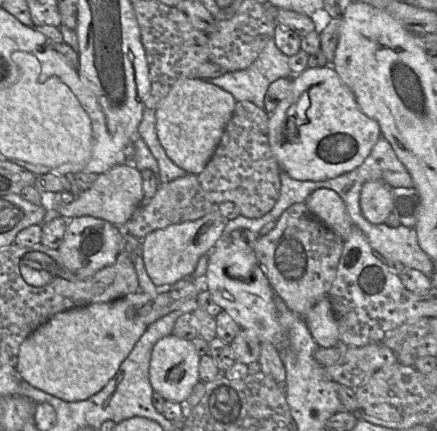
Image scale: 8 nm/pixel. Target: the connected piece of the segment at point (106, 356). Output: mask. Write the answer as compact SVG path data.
M205 275L197 279L193 279L193 283L188 283L182 289L170 290L168 292L159 293L156 296L152 296L142 292L135 292L110 302L95 303L60 312L52 316L43 324L41 324L22 342L19 348L16 371L18 372L18 375L21 377L22 380L27 382L34 388L41 390L49 395L52 395L67 402L77 402L86 400L98 393L99 391L101 391L107 385L111 378L116 374L118 368L120 367L120 364L128 356L128 354L131 352L137 341L140 339L140 337L152 323L162 318L163 316L180 309L180 307L185 303L196 302L197 295L202 290L207 290L205 288Z

